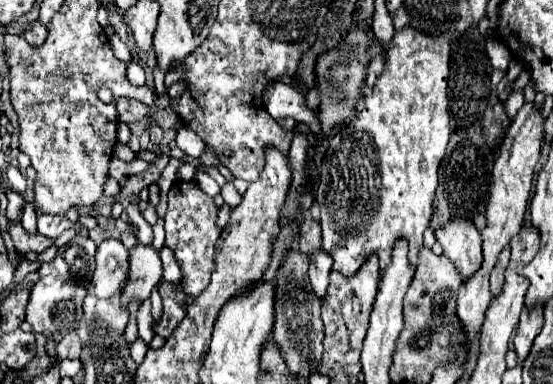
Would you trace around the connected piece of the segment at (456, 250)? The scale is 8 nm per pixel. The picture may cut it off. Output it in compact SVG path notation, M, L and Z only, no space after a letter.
M450 218L446 224L442 224L438 230L436 230L436 238L438 242L442 244L444 248L444 254L452 260L452 264L458 268L462 280L468 280L480 266L482 266L482 238L480 238L480 232L478 228L474 226L472 220L466 220L466 218Z

